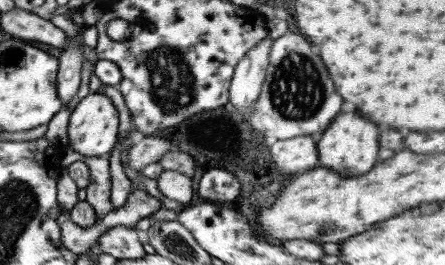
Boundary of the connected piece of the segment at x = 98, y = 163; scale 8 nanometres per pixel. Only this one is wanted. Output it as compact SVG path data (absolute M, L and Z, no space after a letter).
M83 156L81 161L89 170L90 184L84 188L85 202L94 209L95 223L98 223L98 220L113 209L109 202L111 182L107 156Z

